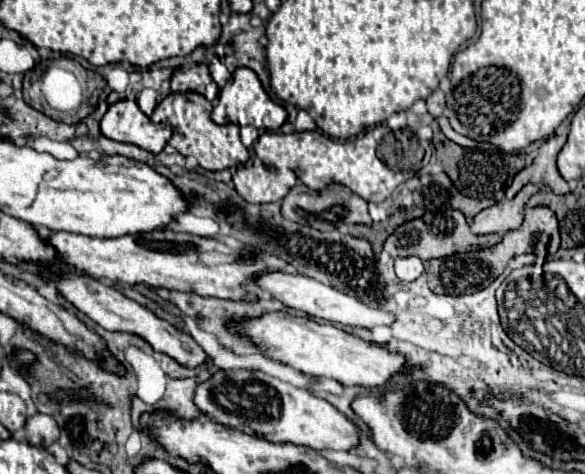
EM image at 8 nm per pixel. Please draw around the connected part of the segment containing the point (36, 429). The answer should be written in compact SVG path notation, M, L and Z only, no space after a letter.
M42 413L32 415L26 421L24 429L26 429L28 443L34 447L50 447L60 435L56 421L50 415L42 415Z

